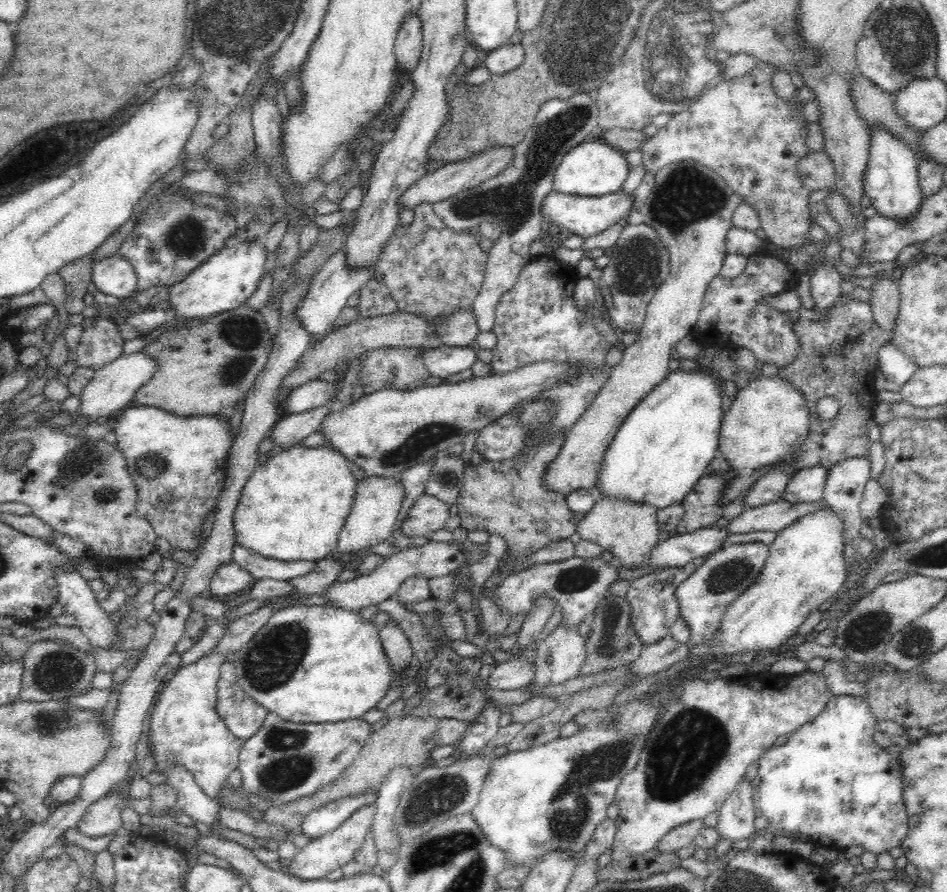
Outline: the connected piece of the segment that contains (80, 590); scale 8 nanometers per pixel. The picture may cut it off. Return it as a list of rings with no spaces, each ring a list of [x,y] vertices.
[[[60,567],[53,569],[52,578],[56,580],[55,586],[58,588],[59,596],[49,610],[49,616],[53,618],[61,614],[72,614],[72,616],[76,616],[77,625],[87,636],[91,646],[100,646],[100,648],[104,648],[104,650],[110,650],[112,640],[116,640],[117,626],[110,622],[108,614],[100,609],[95,593],[88,586],[88,581],[82,578],[76,571],[60,569]]]

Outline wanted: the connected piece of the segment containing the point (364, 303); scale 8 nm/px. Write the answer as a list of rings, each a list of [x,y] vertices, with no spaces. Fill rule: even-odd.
[[[375,277],[368,280],[359,292],[357,307],[360,317],[379,317],[399,311],[398,303],[391,295],[390,289]]]

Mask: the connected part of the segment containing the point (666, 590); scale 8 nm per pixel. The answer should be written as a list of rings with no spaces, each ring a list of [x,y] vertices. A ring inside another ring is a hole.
[[[703,557],[689,561],[682,567],[667,567],[666,569],[646,574],[642,578],[630,582],[627,599],[630,603],[630,623],[640,637],[642,646],[658,642],[661,638],[668,636],[670,627],[680,618],[678,601],[674,592],[678,585],[687,580],[703,563]]]

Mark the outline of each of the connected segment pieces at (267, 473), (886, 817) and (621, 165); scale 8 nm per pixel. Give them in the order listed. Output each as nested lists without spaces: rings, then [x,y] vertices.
[[[298,444],[256,466],[246,479],[234,511],[236,542],[265,558],[282,561],[318,561],[332,555],[340,530],[356,500],[357,482],[352,476],[349,463],[342,454],[329,447],[307,448]]]
[[[834,695],[829,701],[820,716],[791,732],[783,745],[774,745],[760,756],[756,788],[753,788],[754,802],[768,819],[770,828],[804,834],[817,846],[837,851],[862,846],[874,854],[890,851],[901,846],[909,829],[902,773],[898,768],[901,760],[890,755],[874,739],[880,730],[879,721],[864,697]]]
[[[598,137],[586,140],[570,148],[556,166],[552,186],[554,190],[564,194],[598,197],[620,191],[620,185],[628,174],[628,164],[624,152],[614,148]]]

